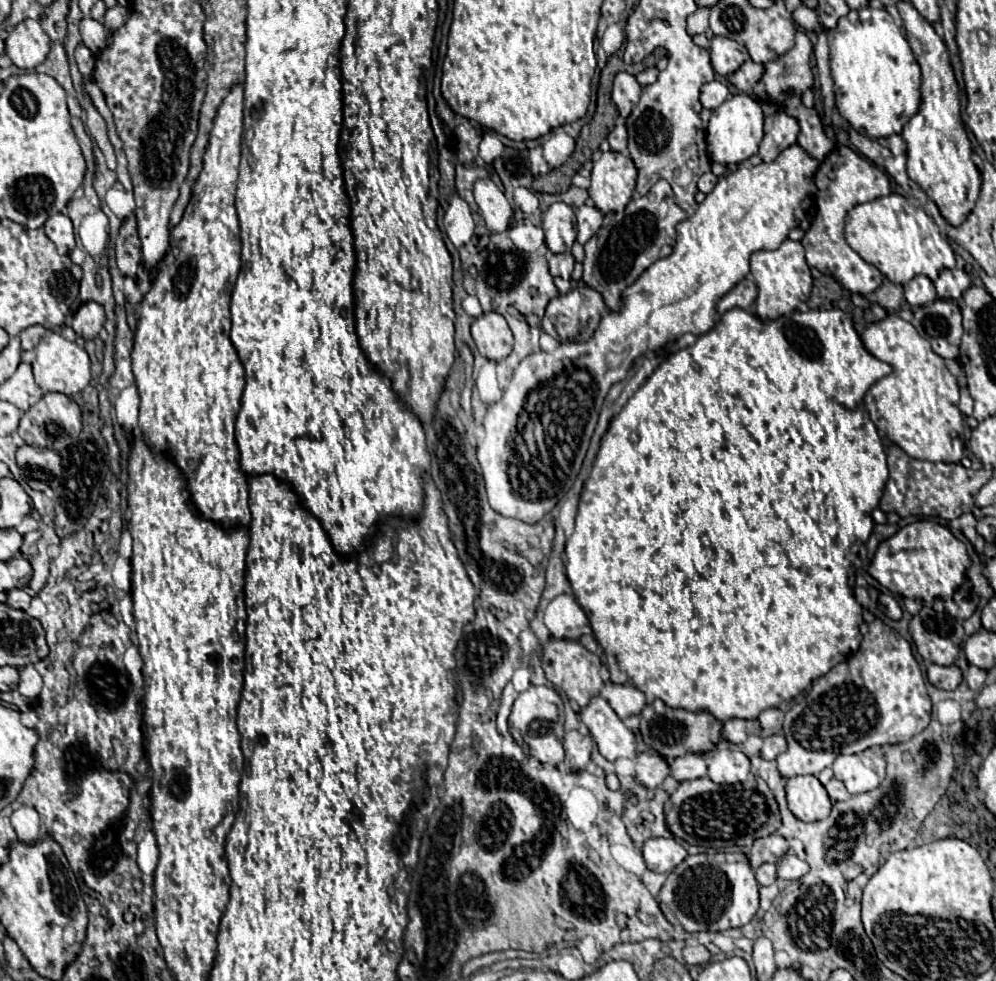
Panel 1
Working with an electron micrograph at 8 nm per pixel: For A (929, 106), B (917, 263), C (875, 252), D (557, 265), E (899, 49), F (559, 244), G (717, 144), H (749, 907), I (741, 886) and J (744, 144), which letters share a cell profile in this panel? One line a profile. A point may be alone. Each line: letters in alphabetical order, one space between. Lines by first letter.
A
B C
D
E
F
G J
H I

